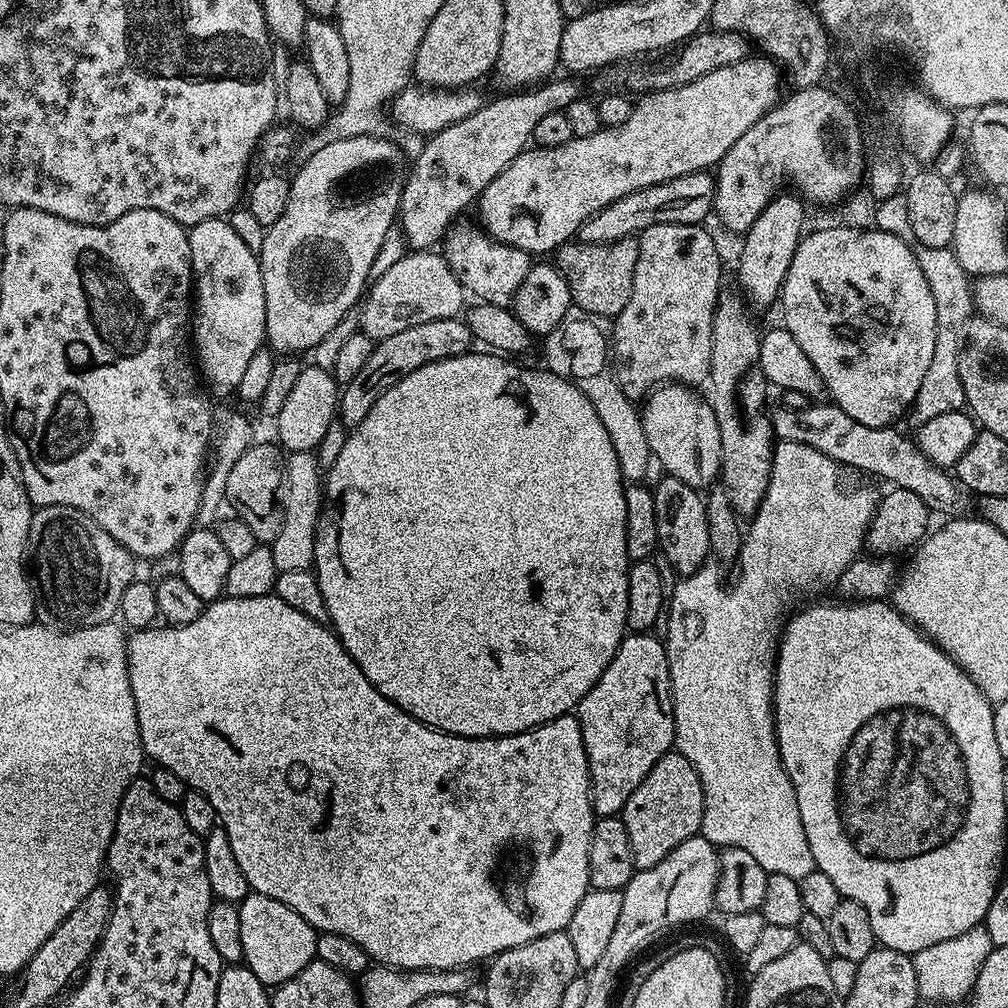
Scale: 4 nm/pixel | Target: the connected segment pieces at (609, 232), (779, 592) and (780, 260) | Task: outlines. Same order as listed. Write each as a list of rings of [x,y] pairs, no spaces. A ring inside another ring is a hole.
[[[708,170],[691,172],[670,182],[634,190],[634,194],[626,194],[626,198],[618,198],[618,202],[610,202],[610,206],[598,210],[590,218],[586,218],[586,222],[582,222],[578,240],[581,244],[609,244],[627,236],[639,237],[650,226],[659,224],[703,225],[704,219],[713,215],[715,202],[715,175]]]
[[[779,441],[772,450],[772,469],[770,480],[766,486],[766,494],[758,506],[756,512],[751,513],[749,524],[742,536],[740,545],[740,558],[738,569],[740,577],[733,588],[727,588],[722,581],[716,580],[717,565],[705,562],[696,572],[675,581],[676,589],[671,589],[666,600],[666,623],[663,625],[662,639],[668,669],[670,670],[670,682],[672,683],[672,709],[674,710],[674,730],[676,731],[675,751],[680,752],[692,763],[694,770],[698,770],[698,778],[702,782],[704,791],[704,813],[702,814],[702,826],[699,835],[704,836],[711,844],[726,848],[744,848],[746,854],[752,855],[770,874],[786,874],[786,878],[802,880],[816,867],[814,854],[810,854],[810,842],[806,842],[806,830],[802,830],[802,814],[798,814],[798,798],[794,794],[794,786],[784,769],[784,763],[780,757],[780,747],[776,741],[776,721],[772,710],[772,690],[774,687],[774,661],[778,651],[778,641],[782,635],[782,625],[789,615],[792,603],[796,596],[803,592],[816,592],[819,588],[831,589],[836,580],[861,555],[868,539],[868,527],[876,513],[878,492],[875,492],[868,484],[851,484],[840,477],[841,465],[831,460],[822,450],[814,450],[814,446],[806,446],[802,442]]]
[[[777,194],[766,206],[766,210],[758,214],[754,226],[750,226],[742,236],[744,245],[740,248],[740,282],[742,284],[740,288],[760,308],[777,303],[780,290],[784,286],[784,279],[790,270],[790,262],[794,258],[794,250],[799,246],[801,235],[805,231],[805,201],[796,194],[784,195]]]

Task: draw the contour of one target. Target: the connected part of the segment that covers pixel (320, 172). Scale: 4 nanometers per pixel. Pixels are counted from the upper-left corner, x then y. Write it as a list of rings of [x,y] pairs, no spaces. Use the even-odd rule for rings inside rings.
[[[351,136],[342,138],[338,142],[321,143],[321,148],[301,166],[290,180],[290,202],[286,202],[286,210],[278,222],[274,222],[264,233],[262,250],[258,253],[260,269],[262,270],[262,290],[266,294],[266,337],[267,347],[277,354],[300,354],[296,352],[311,353],[312,349],[338,326],[338,322],[347,316],[361,303],[366,289],[373,275],[372,267],[377,267],[378,250],[382,247],[382,238],[397,223],[400,211],[400,199],[406,179],[406,156],[399,143],[391,144],[384,136]]]

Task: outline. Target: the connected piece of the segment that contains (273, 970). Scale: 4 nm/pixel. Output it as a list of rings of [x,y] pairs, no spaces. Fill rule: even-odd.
[[[249,891],[247,898],[240,901],[238,907],[242,926],[243,963],[254,974],[254,978],[258,978],[258,982],[262,982],[265,986],[281,984],[294,978],[306,965],[316,959],[318,933],[315,928],[310,926],[310,922],[306,922],[306,918],[302,918],[302,914],[298,914],[290,906],[286,906],[266,894],[253,891]]]

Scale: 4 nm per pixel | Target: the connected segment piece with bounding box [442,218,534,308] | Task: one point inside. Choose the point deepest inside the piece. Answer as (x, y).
(490, 269)

